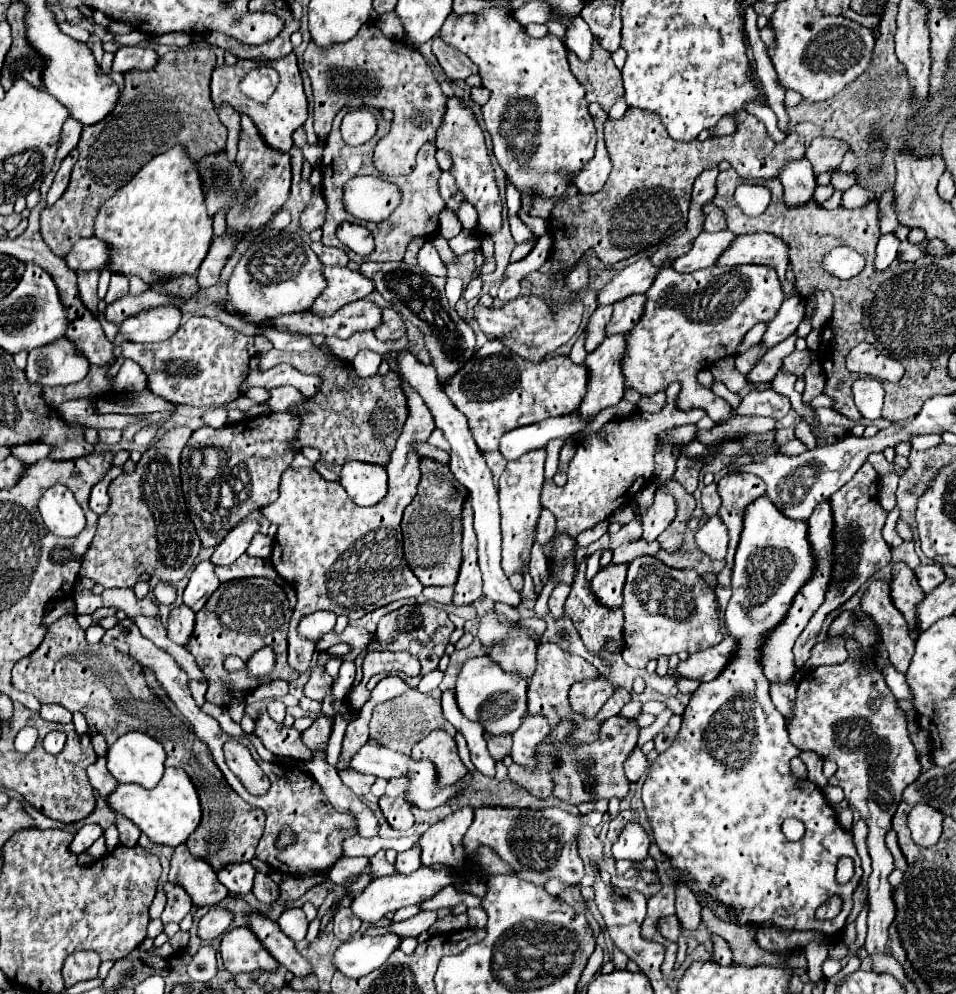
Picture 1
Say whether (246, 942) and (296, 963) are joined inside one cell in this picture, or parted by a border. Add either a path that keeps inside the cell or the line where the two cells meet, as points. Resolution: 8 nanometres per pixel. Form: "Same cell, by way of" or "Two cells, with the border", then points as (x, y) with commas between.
Two cells, with the border (249, 926), (253, 934), (256, 934), (256, 937), (260, 939), (264, 947), (276, 958), (279, 965)

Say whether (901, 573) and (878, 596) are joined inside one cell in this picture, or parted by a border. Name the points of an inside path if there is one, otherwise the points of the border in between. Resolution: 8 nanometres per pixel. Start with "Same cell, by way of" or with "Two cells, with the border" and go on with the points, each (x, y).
Two cells, with the border (889, 580), (892, 603), (896, 606), (896, 609), (898, 609), (898, 611), (902, 613), (904, 619), (907, 621), (907, 626), (910, 629)

